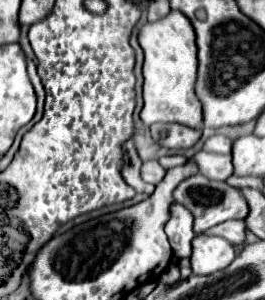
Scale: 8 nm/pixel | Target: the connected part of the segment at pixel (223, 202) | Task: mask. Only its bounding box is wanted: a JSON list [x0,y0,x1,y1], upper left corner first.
[173,175,249,233]

